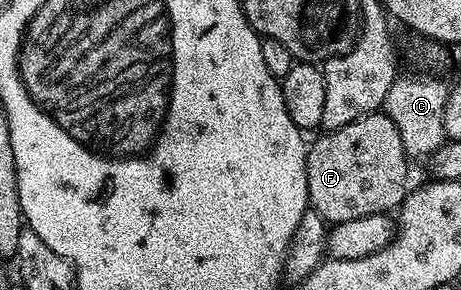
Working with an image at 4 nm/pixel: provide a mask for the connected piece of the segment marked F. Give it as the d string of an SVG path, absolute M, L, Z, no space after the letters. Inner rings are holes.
M383 111L369 113L360 119L356 119L352 123L348 123L344 127L331 129L323 132L321 135L323 137L318 137L315 141L311 140L309 142L306 151L306 174L308 175L310 208L318 212L326 223L329 223L331 226L336 226L340 223L348 223L352 219L364 219L364 215L376 215L377 213L389 214L391 212L390 209L397 210L399 206L401 206L402 202L405 201L408 192L408 186L406 186L406 184L410 181L410 169L406 166L408 156L405 151L405 145L401 142L400 131L396 129L396 125L393 123L392 119L389 118L387 113Z

